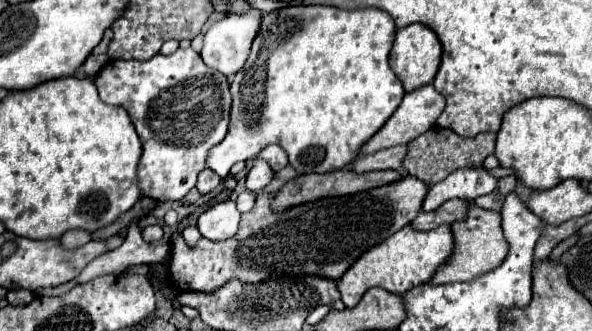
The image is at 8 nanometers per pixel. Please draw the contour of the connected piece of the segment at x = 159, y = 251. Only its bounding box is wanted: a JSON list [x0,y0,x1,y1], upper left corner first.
[75,222,169,284]

